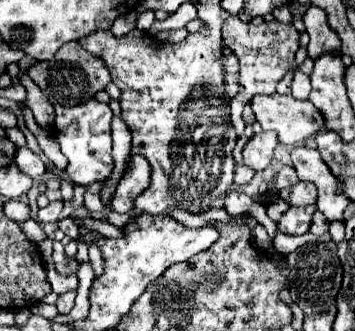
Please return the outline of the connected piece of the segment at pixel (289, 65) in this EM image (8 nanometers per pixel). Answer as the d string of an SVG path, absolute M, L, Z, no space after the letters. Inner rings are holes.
M229 17L223 23L223 43L225 47L239 59L239 93L231 101L231 119L235 127L241 127L241 117L233 115L233 105L237 105L237 111L241 111L255 95L271 95L275 93L275 87L279 79L285 77L287 71L295 71L295 53L299 49L299 31L293 27L293 23L261 23L261 25L247 25L239 17Z

